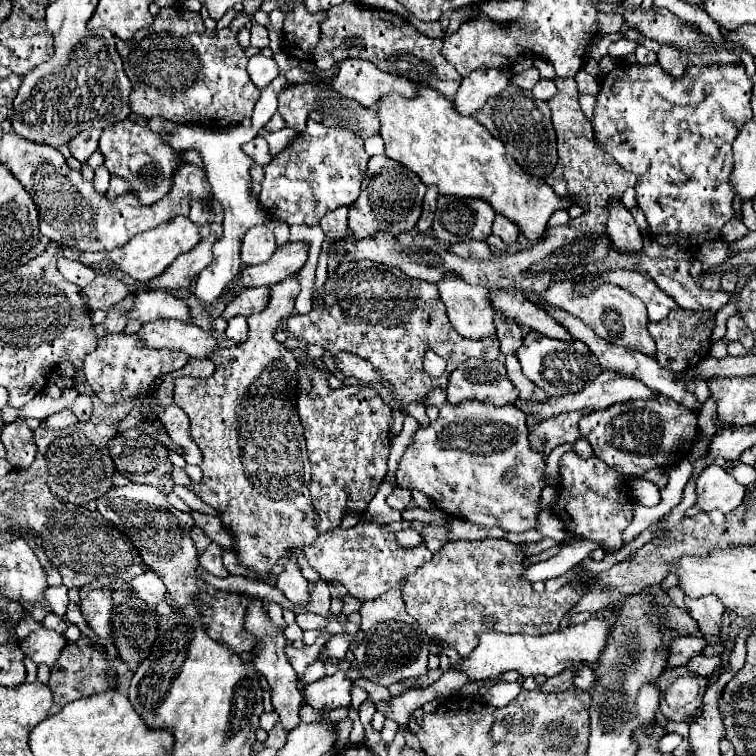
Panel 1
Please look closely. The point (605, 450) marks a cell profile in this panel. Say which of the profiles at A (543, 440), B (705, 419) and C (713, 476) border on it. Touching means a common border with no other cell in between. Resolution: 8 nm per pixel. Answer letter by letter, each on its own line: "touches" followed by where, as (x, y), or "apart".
A: touches (578, 424)
B: touches (697, 421)
C: apart

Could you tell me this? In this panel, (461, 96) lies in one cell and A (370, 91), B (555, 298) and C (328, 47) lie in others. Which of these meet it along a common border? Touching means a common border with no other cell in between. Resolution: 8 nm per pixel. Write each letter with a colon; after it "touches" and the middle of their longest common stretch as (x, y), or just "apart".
A: apart
B: apart
C: touches (457, 89)

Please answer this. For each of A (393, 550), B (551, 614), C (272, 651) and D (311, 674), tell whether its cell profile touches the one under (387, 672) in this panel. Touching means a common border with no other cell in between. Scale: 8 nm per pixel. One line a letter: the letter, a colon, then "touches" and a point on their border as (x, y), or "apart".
A: touches (382, 594)
B: touches (413, 617)
C: apart
D: apart

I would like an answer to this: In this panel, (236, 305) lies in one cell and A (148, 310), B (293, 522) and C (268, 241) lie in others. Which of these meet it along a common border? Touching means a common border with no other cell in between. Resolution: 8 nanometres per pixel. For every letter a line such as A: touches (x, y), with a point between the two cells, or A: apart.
A: apart
B: touches (267, 304)
C: apart

